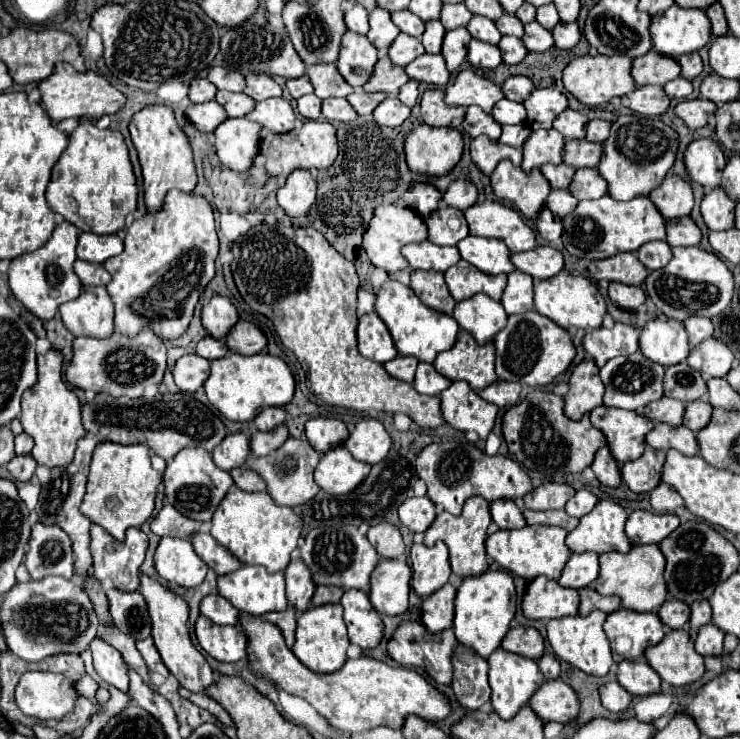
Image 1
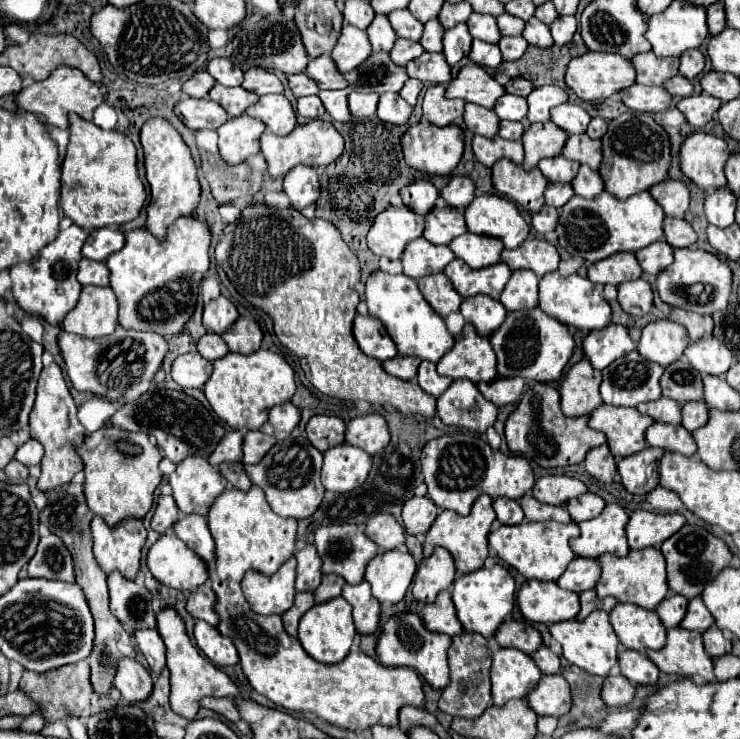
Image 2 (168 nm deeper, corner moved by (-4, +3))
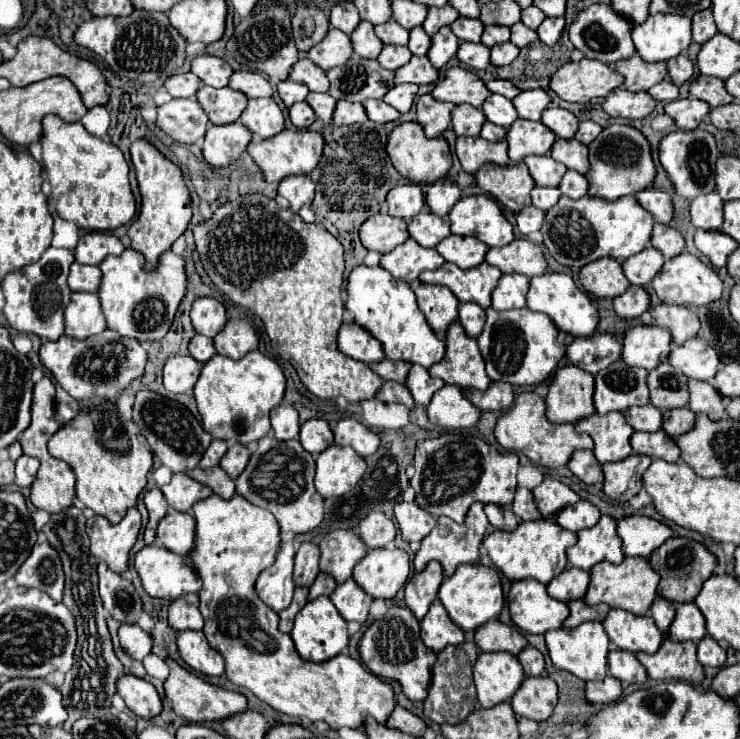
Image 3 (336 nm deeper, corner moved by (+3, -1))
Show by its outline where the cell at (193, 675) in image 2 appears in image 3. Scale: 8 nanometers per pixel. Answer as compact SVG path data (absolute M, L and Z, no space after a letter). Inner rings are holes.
M166 660L166 664L170 666L170 676L164 682L164 690L178 716L188 718L190 722L222 722L226 718L232 718L234 714L242 714L248 710L248 700L240 692L208 684L188 668L178 666L174 660Z

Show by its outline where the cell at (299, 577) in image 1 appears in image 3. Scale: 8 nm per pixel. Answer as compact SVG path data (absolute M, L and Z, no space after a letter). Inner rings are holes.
M302 542L296 552L296 566L294 566L294 582L296 586L312 586L318 576L318 558L320 550L314 542Z

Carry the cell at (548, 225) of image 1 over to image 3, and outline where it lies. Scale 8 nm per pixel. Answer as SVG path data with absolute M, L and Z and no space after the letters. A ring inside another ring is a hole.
M528 206L528 208L524 208L524 210L518 214L518 218L516 218L516 222L518 222L518 230L520 230L522 234L530 234L530 232L540 230L542 220L544 220L544 212L538 210L536 206Z

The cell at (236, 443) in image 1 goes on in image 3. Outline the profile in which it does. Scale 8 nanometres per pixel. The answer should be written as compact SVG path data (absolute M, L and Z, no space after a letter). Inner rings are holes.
M212 440L212 442L210 442L210 448L208 448L206 454L202 456L200 468L206 470L206 468L212 468L212 466L218 466L218 462L222 460L224 454L226 454L226 442L222 442L222 440Z

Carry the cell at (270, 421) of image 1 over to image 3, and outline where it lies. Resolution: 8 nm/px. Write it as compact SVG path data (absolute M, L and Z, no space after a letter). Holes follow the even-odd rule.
M280 404L278 408L274 408L270 412L270 420L272 420L272 430L274 436L278 440L290 440L290 438L298 438L298 412L294 406L290 404Z

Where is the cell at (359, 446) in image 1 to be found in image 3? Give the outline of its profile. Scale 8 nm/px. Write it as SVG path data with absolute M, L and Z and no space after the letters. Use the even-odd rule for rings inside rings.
M344 418L334 428L336 446L352 446L362 458L372 456L380 448L380 438L354 418Z

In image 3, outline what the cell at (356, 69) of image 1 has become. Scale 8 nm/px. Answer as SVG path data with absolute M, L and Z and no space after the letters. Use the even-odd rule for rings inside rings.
M332 28L328 30L326 38L318 42L318 46L312 46L306 54L308 60L312 60L316 66L320 66L324 72L328 72L334 66L342 66L352 56L352 44L350 36L344 32Z

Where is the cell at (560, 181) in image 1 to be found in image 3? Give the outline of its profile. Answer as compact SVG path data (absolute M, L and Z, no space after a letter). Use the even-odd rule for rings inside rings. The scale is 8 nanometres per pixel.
M548 154L546 156L530 156L524 162L538 186L558 186L566 172L566 166L558 164Z

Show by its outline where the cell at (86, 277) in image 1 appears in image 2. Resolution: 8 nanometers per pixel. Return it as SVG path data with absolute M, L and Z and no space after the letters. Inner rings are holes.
M83 258L79 262L79 274L77 280L83 286L109 286L109 268L105 266L105 262L93 262L89 258Z

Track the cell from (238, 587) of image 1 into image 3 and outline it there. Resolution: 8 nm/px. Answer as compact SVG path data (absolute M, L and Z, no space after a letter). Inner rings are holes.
M292 540L282 542L274 564L270 568L266 568L258 576L258 582L256 582L258 596L276 612L288 608L290 600L292 600L292 592L294 592L294 580L292 580L294 554L296 554L296 544Z

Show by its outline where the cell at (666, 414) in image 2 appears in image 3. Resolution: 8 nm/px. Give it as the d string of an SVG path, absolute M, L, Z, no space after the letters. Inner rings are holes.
M652 404L648 406L634 406L624 412L626 422L634 430L644 430L644 432L658 432L662 428L662 412L654 408Z

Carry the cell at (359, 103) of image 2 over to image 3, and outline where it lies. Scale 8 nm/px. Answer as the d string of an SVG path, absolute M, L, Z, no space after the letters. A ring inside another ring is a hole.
M338 100L336 102L336 110L332 116L332 124L334 126L350 126L350 124L362 124L366 122L366 110L362 104L354 104L354 102L346 102L346 100Z

